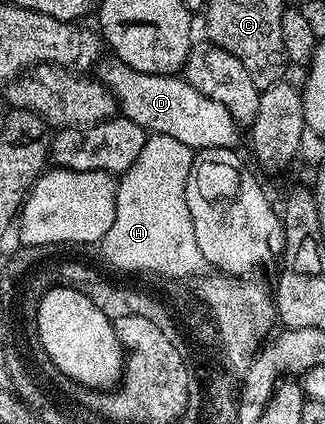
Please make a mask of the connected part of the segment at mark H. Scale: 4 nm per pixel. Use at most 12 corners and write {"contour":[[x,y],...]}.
{"contour":[[150,134],[120,176],[105,255],[180,279],[207,266],[185,200],[194,152]]}

